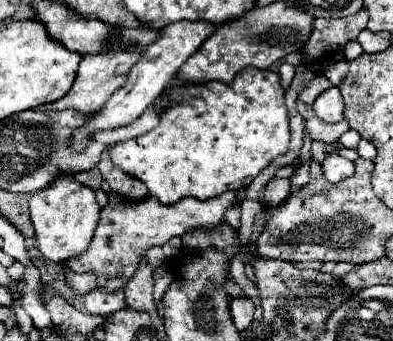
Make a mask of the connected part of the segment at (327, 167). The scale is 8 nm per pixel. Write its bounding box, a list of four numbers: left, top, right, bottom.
[320,153,354,183]

